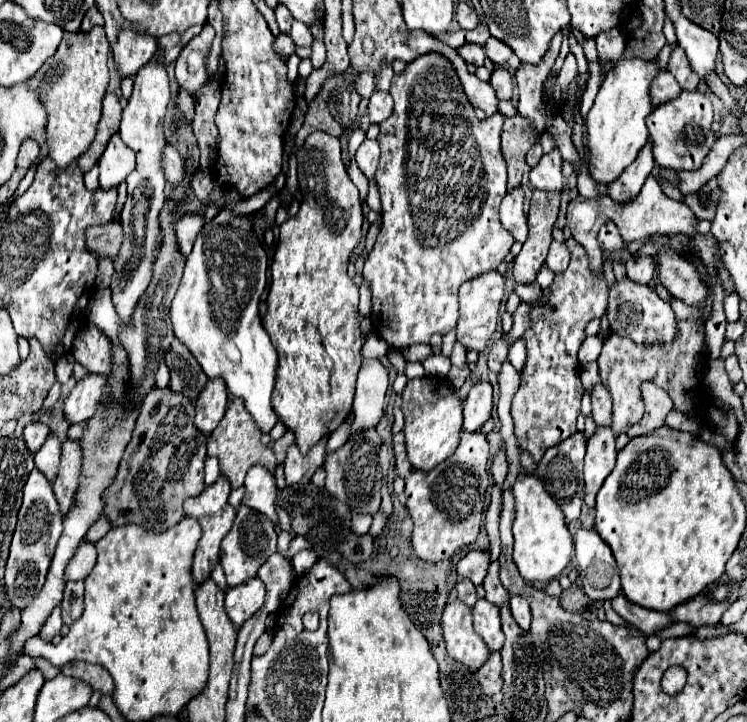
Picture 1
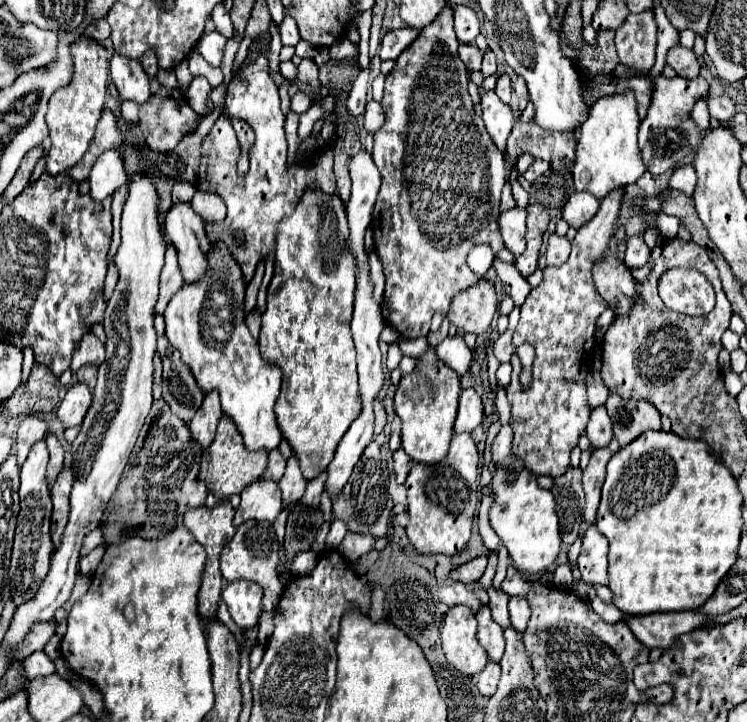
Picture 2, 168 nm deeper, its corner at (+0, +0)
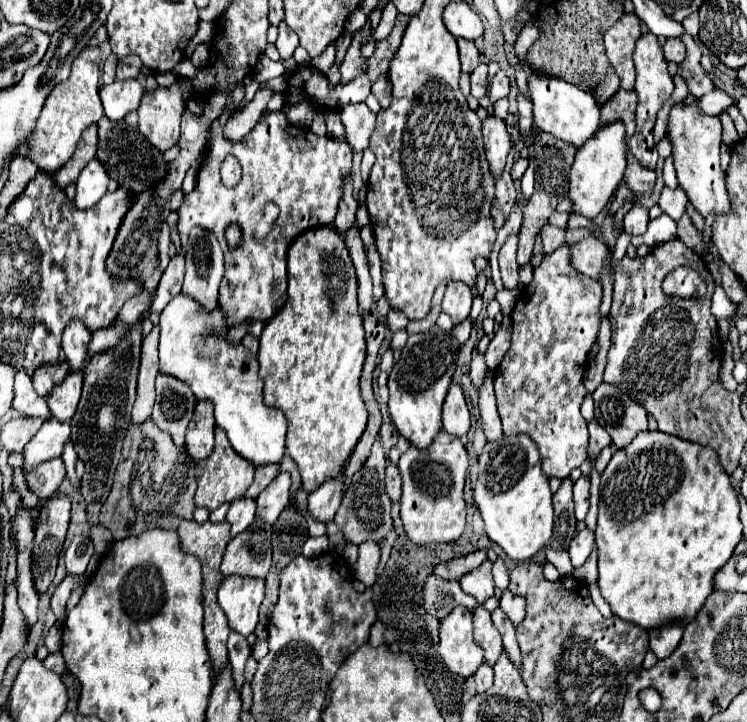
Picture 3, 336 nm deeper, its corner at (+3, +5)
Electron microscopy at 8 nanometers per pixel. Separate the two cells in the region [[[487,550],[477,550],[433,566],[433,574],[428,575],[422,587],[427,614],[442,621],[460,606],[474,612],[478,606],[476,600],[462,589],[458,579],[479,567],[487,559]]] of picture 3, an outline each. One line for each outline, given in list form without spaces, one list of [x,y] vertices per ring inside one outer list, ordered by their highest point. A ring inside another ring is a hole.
[[[484,548],[471,552],[468,555],[459,556],[436,564],[433,566],[433,574],[447,580],[461,579],[463,575],[479,567],[487,559],[487,550],[488,548]]]
[[[435,574],[428,575],[422,587],[423,607],[427,614],[442,621],[460,606],[474,612],[478,606],[473,596],[462,589],[458,580],[447,580]]]

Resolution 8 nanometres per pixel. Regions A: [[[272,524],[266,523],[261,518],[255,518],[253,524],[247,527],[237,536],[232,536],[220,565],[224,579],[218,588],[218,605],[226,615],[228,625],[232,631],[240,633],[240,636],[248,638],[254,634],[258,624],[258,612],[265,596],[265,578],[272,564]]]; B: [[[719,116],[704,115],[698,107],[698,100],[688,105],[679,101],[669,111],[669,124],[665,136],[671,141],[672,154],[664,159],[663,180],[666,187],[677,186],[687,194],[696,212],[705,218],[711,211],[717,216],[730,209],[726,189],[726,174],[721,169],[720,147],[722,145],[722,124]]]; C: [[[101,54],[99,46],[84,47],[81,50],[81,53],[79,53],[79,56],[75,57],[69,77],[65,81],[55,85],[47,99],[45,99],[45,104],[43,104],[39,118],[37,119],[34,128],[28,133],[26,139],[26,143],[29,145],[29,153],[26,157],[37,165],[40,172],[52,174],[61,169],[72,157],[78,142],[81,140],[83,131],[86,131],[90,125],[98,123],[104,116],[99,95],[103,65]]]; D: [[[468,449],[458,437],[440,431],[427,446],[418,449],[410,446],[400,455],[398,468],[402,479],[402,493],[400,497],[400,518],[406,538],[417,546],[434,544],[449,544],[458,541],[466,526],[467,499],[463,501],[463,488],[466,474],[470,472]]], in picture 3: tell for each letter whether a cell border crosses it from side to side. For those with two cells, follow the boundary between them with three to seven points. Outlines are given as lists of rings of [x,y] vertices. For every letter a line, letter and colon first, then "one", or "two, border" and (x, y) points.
A: two, border (224, 577), (227, 575), (237, 575), (262, 578), (264, 580)
B: two, border (672, 154), (676, 170), (678, 186)
C: one
D: one

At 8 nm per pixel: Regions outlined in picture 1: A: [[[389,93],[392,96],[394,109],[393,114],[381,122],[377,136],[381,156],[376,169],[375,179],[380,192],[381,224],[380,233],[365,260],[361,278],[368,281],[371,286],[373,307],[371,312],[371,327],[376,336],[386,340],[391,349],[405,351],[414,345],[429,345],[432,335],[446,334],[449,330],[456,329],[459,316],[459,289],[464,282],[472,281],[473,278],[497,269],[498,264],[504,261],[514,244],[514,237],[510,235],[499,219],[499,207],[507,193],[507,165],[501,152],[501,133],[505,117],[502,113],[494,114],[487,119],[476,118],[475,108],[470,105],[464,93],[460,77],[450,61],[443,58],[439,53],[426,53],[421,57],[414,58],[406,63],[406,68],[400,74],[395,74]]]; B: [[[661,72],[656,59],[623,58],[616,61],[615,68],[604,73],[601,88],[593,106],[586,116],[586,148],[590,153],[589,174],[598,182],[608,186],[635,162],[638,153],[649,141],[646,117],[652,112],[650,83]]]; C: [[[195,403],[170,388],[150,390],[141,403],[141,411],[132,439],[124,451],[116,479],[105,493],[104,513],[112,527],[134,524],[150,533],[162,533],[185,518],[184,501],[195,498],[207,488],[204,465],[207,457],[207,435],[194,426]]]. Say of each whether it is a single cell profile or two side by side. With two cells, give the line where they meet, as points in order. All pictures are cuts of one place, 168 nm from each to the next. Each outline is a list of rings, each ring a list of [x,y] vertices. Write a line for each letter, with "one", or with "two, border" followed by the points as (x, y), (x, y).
A: one
B: one
C: one

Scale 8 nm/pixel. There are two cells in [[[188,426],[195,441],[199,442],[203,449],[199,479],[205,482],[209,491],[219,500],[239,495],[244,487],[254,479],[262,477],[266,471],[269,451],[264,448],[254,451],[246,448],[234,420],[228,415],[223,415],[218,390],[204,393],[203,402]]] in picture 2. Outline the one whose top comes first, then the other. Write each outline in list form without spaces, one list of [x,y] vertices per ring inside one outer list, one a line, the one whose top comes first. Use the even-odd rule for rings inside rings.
[[[218,390],[205,392],[200,408],[188,423],[192,436],[202,445],[202,449],[207,448],[213,442],[222,416],[223,411]]]
[[[223,415],[219,420],[213,442],[203,449],[199,479],[205,482],[209,491],[219,500],[229,499],[230,496],[242,493],[242,489],[254,479],[262,477],[268,467],[268,459],[269,451],[266,449],[253,451],[246,448],[234,420],[231,420],[228,415]]]

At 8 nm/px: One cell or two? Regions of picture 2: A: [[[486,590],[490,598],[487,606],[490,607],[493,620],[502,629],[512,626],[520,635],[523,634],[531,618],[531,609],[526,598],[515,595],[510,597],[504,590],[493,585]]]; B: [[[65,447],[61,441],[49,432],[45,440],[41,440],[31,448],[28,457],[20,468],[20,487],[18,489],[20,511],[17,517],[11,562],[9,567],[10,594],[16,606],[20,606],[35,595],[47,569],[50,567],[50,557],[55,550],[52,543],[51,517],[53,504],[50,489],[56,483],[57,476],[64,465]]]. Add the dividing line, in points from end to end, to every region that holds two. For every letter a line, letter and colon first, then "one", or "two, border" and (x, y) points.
A: two, border (510, 597), (507, 607), (511, 625)
B: two, border (45, 440), (44, 443), (48, 454), (45, 477), (49, 489)

